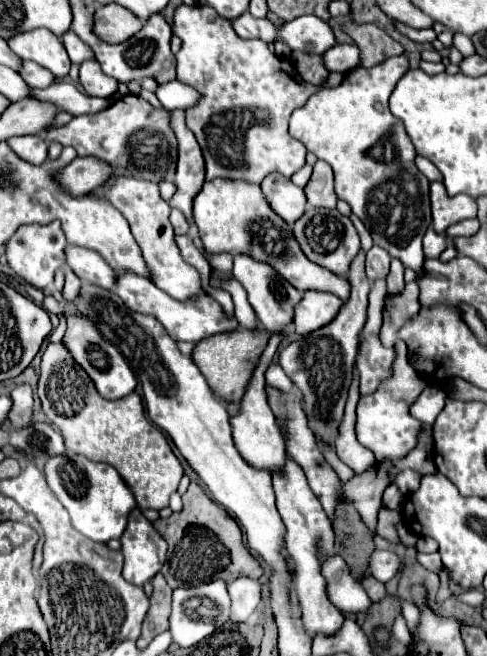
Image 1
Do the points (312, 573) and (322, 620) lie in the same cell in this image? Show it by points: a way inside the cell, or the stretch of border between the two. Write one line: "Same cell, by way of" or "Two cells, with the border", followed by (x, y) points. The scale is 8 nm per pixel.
Same cell, by way of (313, 599)

